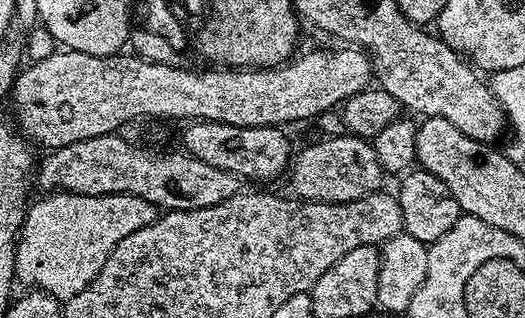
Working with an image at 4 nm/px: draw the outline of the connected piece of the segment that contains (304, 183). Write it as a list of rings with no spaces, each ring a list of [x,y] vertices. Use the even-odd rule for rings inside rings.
[[[353,136],[323,137],[295,153],[288,170],[289,193],[303,202],[351,202],[375,193],[384,179],[380,160],[367,139]]]

